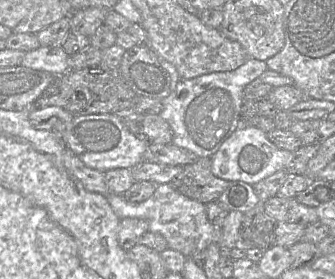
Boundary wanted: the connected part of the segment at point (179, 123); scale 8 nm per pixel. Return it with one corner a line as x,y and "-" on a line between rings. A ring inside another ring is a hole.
248,58
233,71
213,72
192,79
180,77
172,63
163,59
160,62
171,78
171,92
162,100
160,115
173,131
172,143
189,150
198,158
211,158
237,130
239,122
242,121
240,109
243,105
243,91
268,69
266,61

